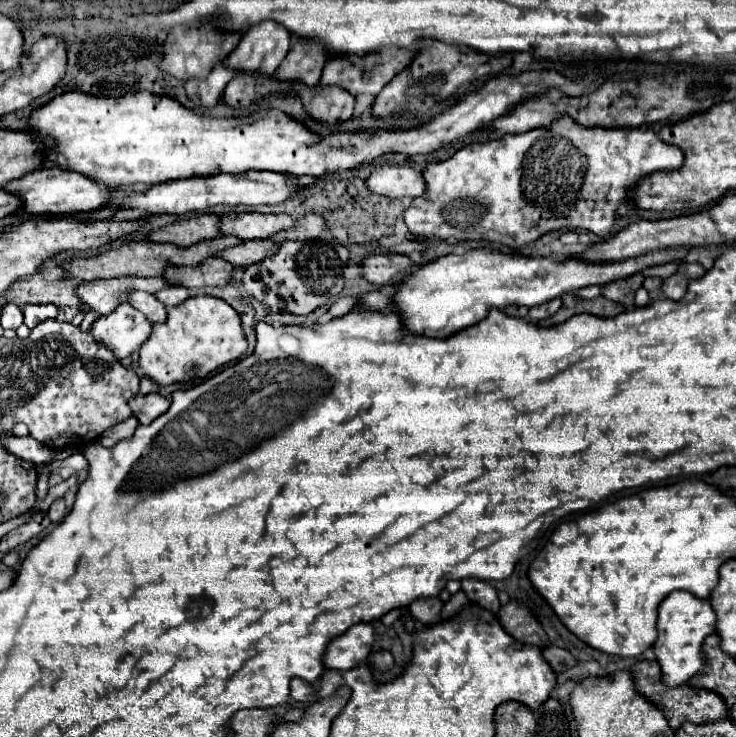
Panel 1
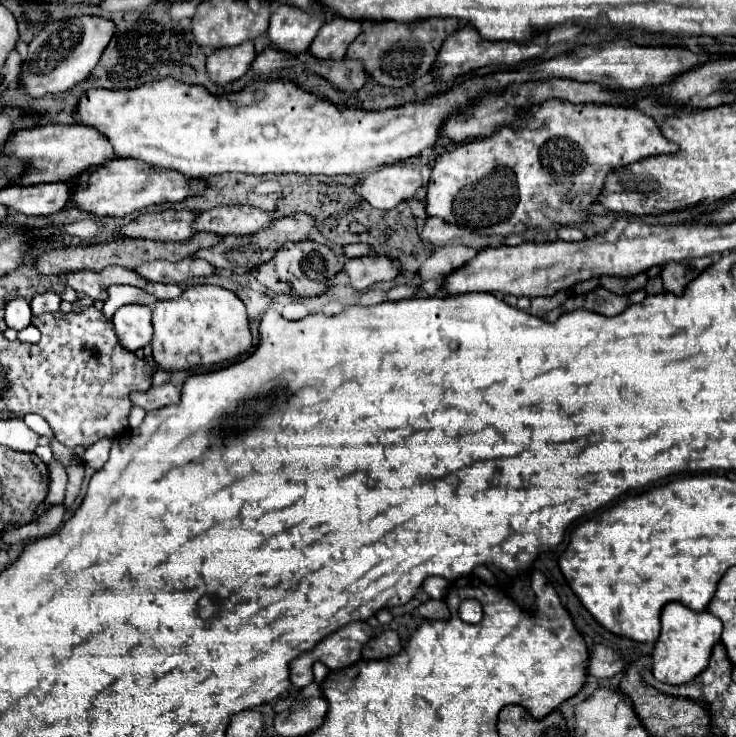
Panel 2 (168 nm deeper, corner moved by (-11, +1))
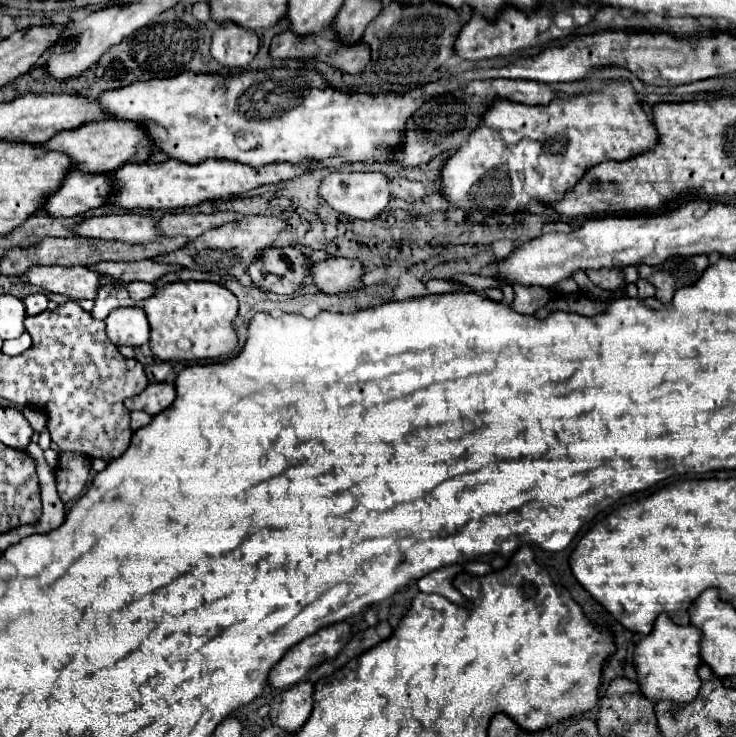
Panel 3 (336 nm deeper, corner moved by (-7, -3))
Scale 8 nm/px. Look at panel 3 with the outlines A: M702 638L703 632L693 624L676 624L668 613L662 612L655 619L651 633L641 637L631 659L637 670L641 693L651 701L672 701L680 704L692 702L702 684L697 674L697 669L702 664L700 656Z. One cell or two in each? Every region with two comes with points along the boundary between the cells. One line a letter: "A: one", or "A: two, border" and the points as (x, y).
A: one

